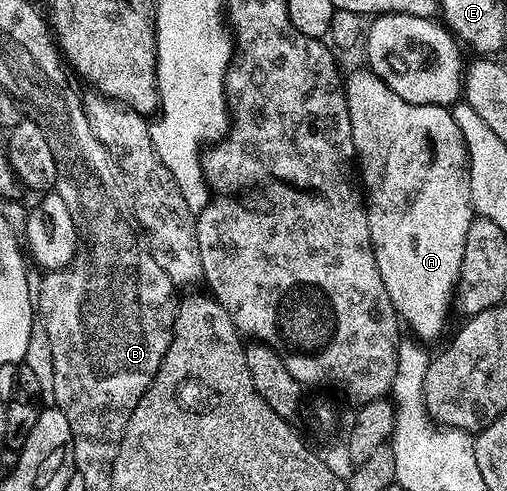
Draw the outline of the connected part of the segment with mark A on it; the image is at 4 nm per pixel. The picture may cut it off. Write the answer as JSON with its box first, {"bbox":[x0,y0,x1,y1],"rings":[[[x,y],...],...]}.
{"bbox":[350,99,475,340],"rings":[[[353,99],[353,114],[350,115],[353,144],[359,160],[359,179],[363,184],[364,194],[367,196],[368,211],[366,215],[370,225],[370,239],[373,242],[375,261],[378,263],[379,273],[382,274],[383,285],[386,286],[387,293],[390,294],[390,301],[394,303],[394,308],[403,320],[404,326],[408,330],[410,327],[414,331],[410,332],[418,340],[437,339],[445,327],[445,322],[449,319],[449,306],[453,303],[453,291],[455,295],[455,288],[461,278],[461,266],[465,257],[469,226],[473,224],[475,218],[473,194],[469,191],[469,148],[465,144],[466,132],[461,131],[456,117],[449,112],[452,110],[445,105],[436,103],[419,105],[418,103],[408,103],[402,99],[399,103],[389,103],[389,107],[397,107],[397,111],[361,111],[361,107],[357,107],[357,99]]]}

